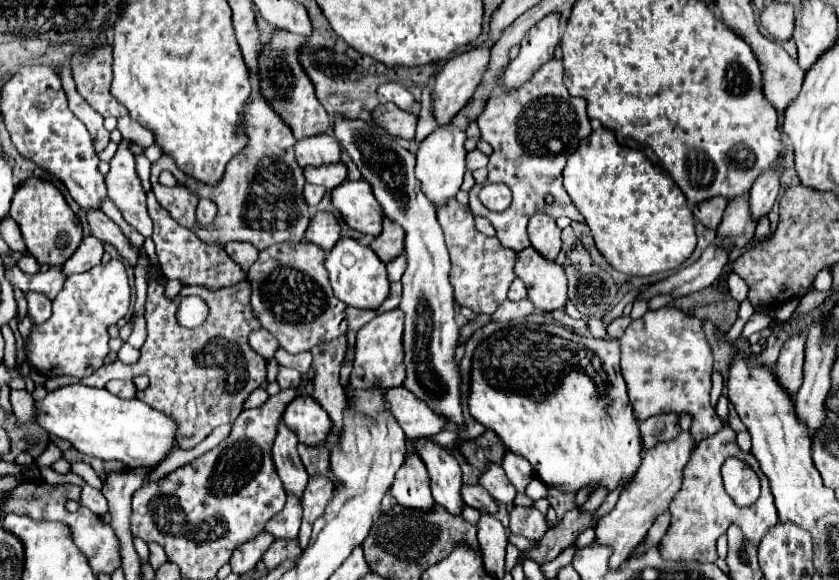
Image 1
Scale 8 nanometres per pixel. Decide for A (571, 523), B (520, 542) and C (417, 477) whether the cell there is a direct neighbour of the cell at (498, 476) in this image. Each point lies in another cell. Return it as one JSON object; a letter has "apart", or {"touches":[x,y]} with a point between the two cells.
{"A":"apart","B":"apart","C":"apart"}

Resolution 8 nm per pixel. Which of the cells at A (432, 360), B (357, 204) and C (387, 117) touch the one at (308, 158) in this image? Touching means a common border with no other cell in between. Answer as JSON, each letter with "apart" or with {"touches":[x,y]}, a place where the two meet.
{"A":{"touches":[336,140]},"B":"apart","C":"apart"}

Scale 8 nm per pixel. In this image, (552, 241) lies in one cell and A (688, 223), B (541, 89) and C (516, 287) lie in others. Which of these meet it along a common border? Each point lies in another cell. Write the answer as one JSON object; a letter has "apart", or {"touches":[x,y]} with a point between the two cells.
{"A":"apart","B":{"touches":[530,219]},"C":"apart"}

